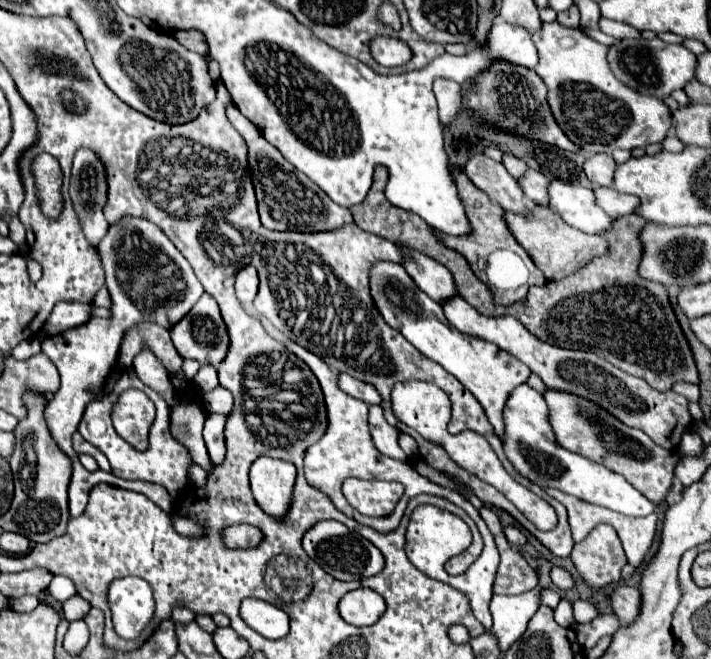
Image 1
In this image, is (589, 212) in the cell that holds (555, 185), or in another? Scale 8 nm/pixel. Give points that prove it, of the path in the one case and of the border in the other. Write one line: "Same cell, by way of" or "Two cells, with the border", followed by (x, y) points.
Same cell, by way of (571, 201)

